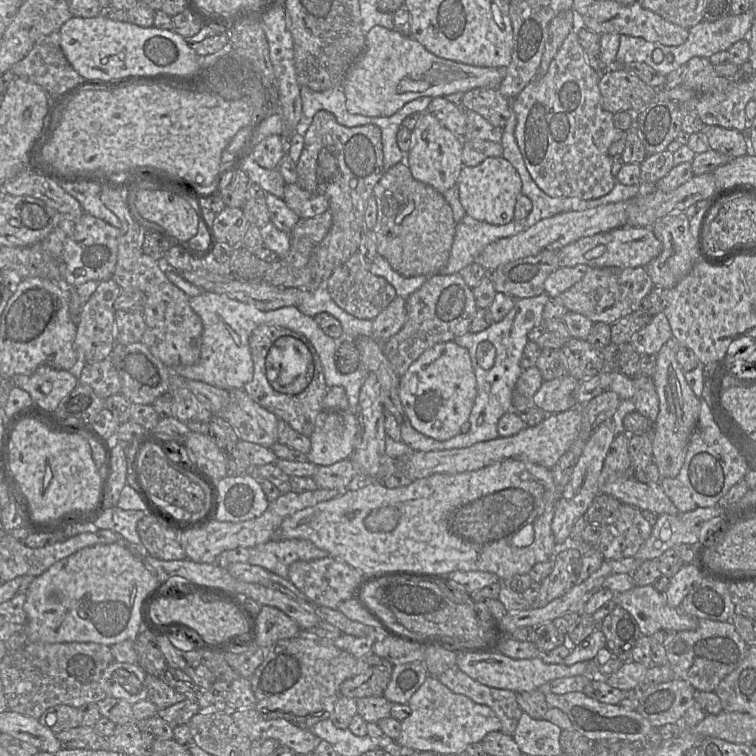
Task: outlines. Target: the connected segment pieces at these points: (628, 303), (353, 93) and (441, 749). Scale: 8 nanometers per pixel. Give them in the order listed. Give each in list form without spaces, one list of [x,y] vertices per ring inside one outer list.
[[[588,267],[583,278],[558,296],[551,298],[569,311],[584,315],[593,323],[609,325],[642,309],[642,301],[654,284],[645,267]]]
[[[374,26],[366,35],[364,52],[349,68],[344,80],[346,108],[350,114],[365,117],[390,117],[405,104],[419,97],[444,97],[453,93],[465,93],[475,88],[498,89],[505,76],[506,67],[481,67],[441,58],[428,51],[412,37],[382,26]]]
[[[428,675],[410,698],[408,706],[411,710],[410,715],[401,721],[401,732],[395,741],[415,752],[464,754],[468,745],[481,743],[489,732],[501,730],[501,722],[490,707],[452,692],[438,680],[438,677]]]

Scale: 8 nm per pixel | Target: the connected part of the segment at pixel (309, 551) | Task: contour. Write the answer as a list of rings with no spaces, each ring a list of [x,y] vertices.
[[[271,539],[250,549],[248,563],[260,566],[283,578],[288,578],[289,566],[295,561],[311,561],[329,556],[304,539]]]

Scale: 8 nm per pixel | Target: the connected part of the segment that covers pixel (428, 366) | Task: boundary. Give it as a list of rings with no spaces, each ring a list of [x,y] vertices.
[[[453,340],[436,344],[427,350],[425,350],[408,368],[406,373],[400,377],[399,396],[405,412],[405,419],[407,419],[412,427],[418,432],[433,438],[438,441],[445,441],[461,433],[461,427],[468,422],[469,415],[474,405],[474,401],[477,394],[477,382],[475,372],[472,366],[469,352],[466,348],[459,346]]]

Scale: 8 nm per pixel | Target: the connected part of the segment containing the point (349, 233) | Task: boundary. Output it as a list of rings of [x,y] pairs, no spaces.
[[[329,111],[317,112],[304,136],[304,146],[297,162],[297,184],[304,190],[323,194],[327,197],[332,215],[332,225],[326,236],[315,245],[309,260],[313,272],[314,286],[325,286],[332,272],[339,265],[346,262],[358,250],[361,237],[365,232],[364,212],[366,203],[378,181],[384,175],[384,156],[382,144],[382,131],[373,124],[357,127],[345,127],[339,124],[336,117]]]

